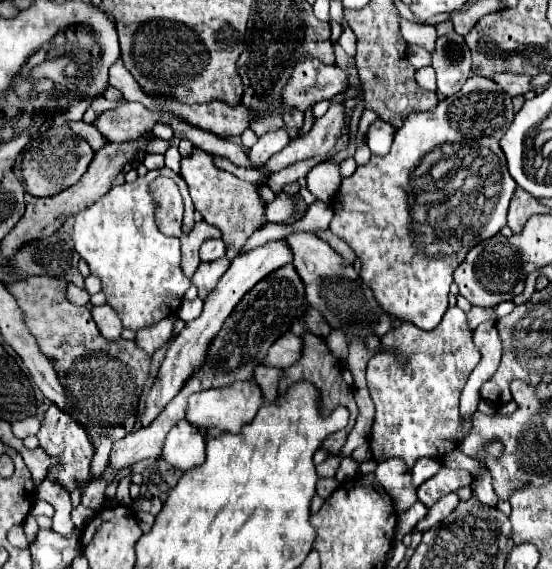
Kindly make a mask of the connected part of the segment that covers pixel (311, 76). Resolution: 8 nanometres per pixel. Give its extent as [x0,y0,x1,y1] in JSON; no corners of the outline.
[280,58,348,112]

